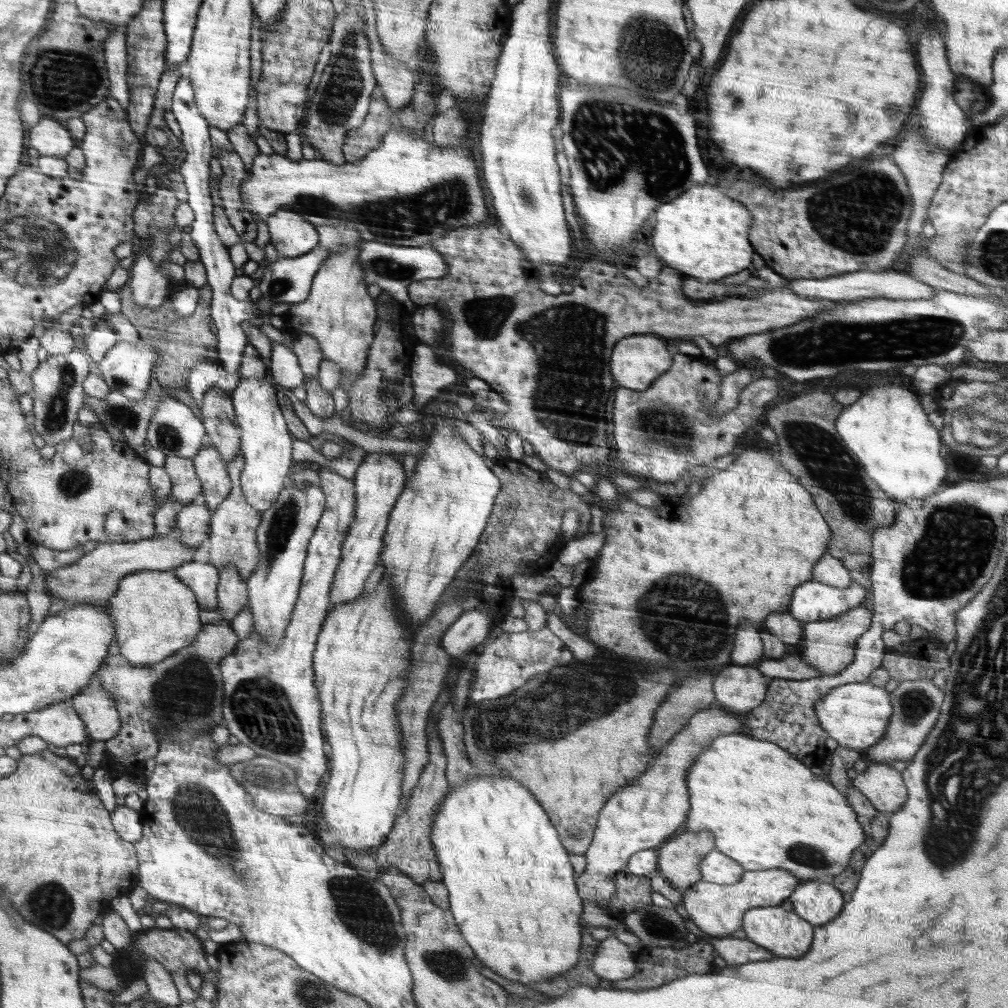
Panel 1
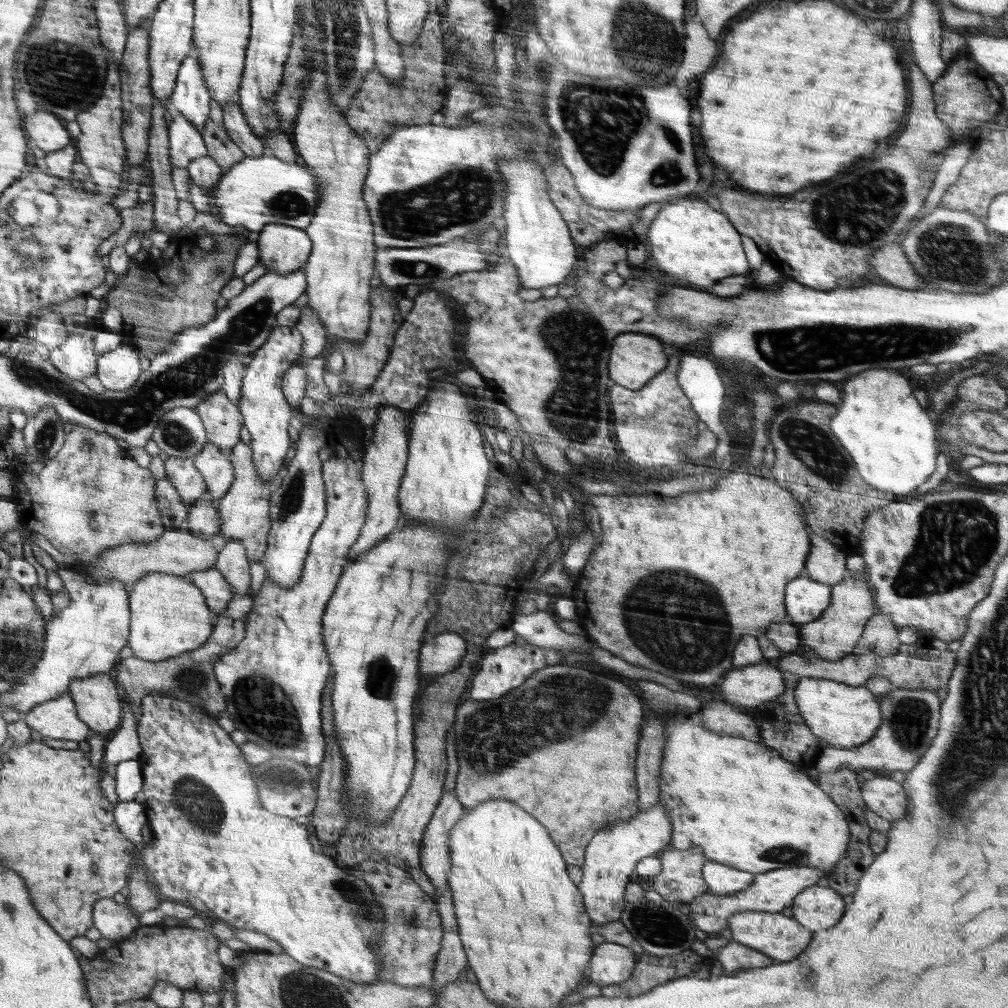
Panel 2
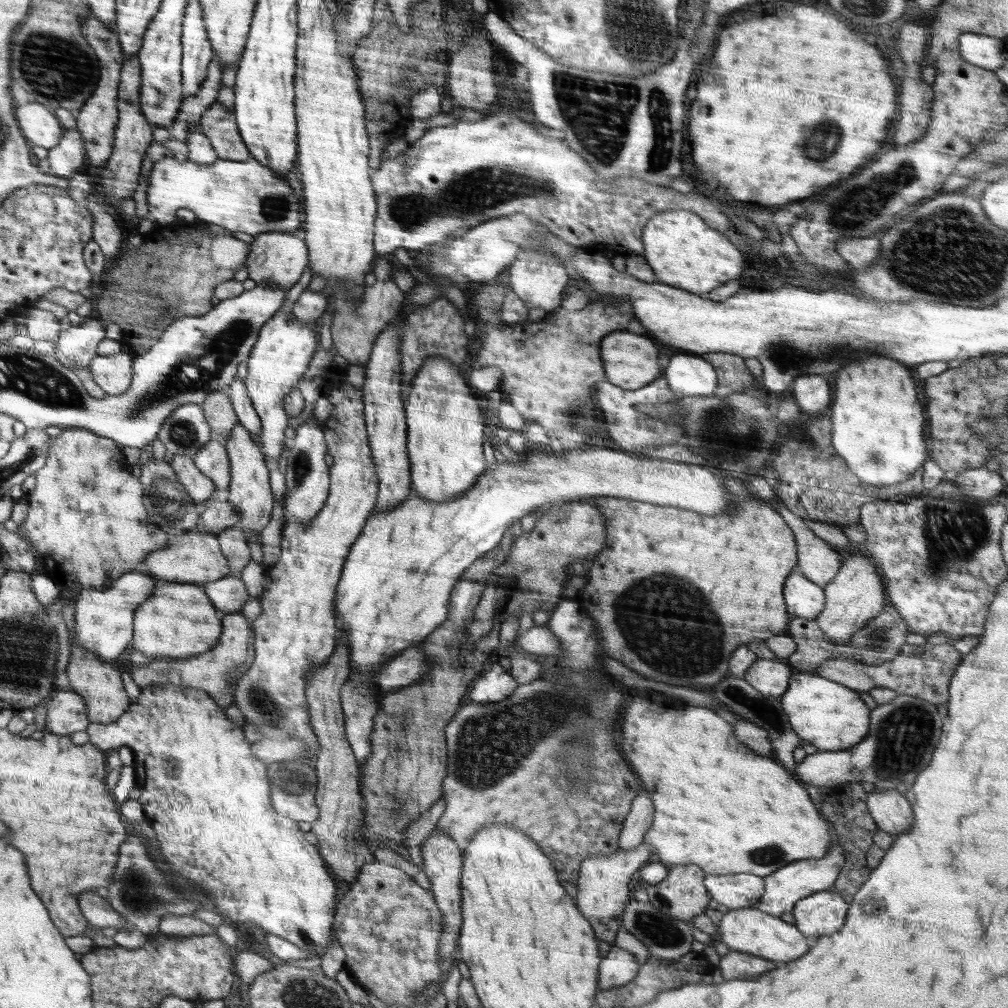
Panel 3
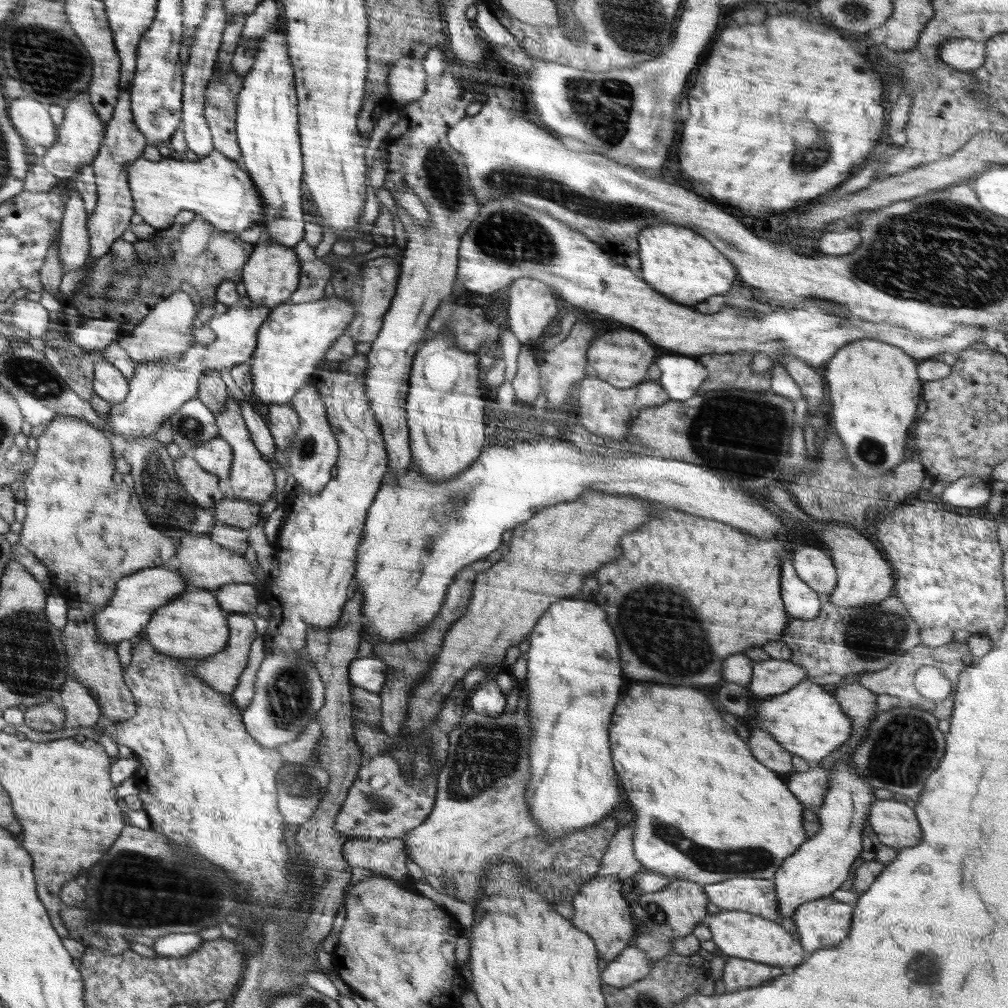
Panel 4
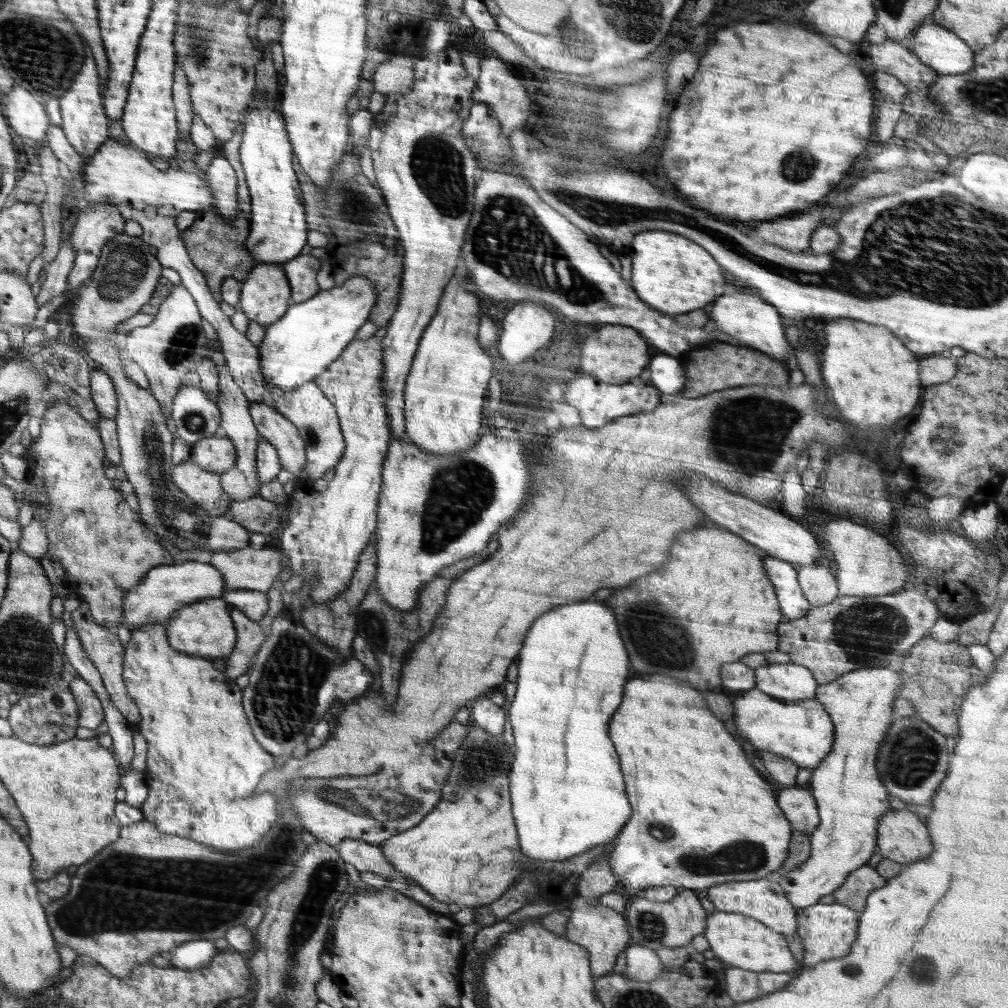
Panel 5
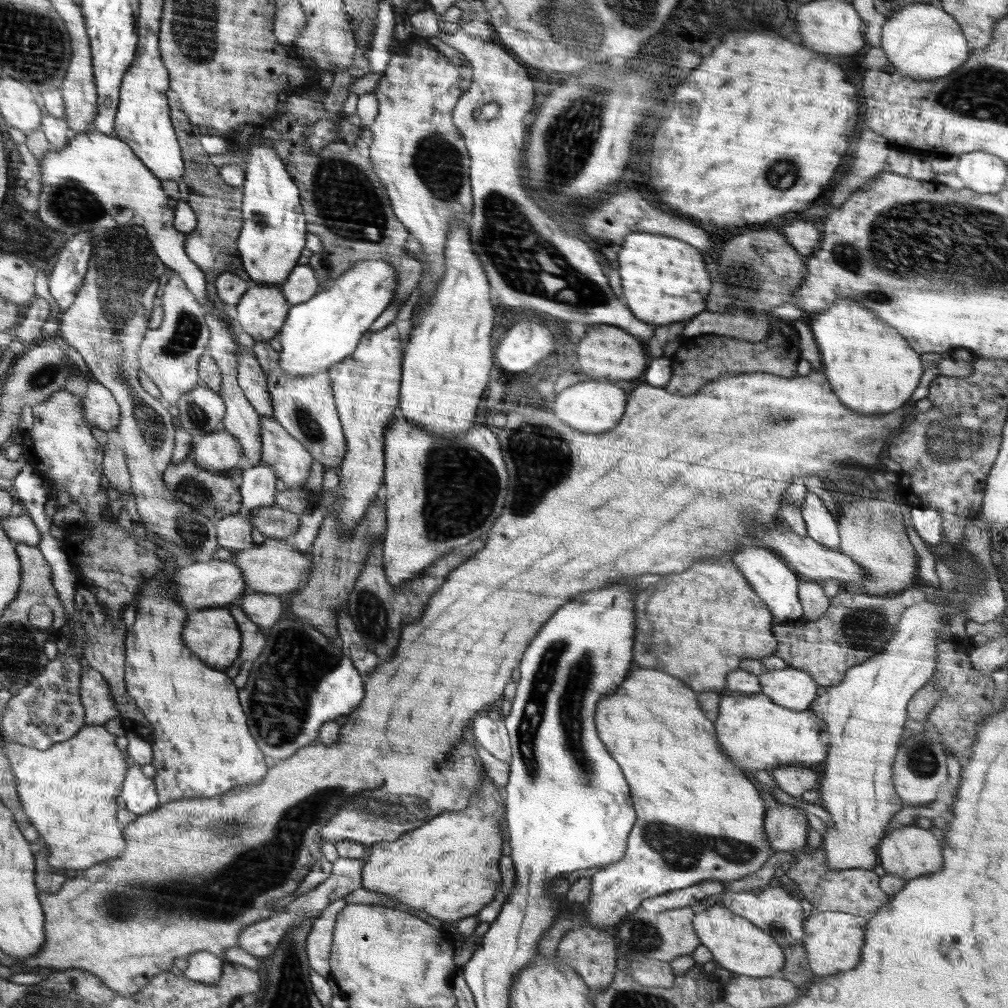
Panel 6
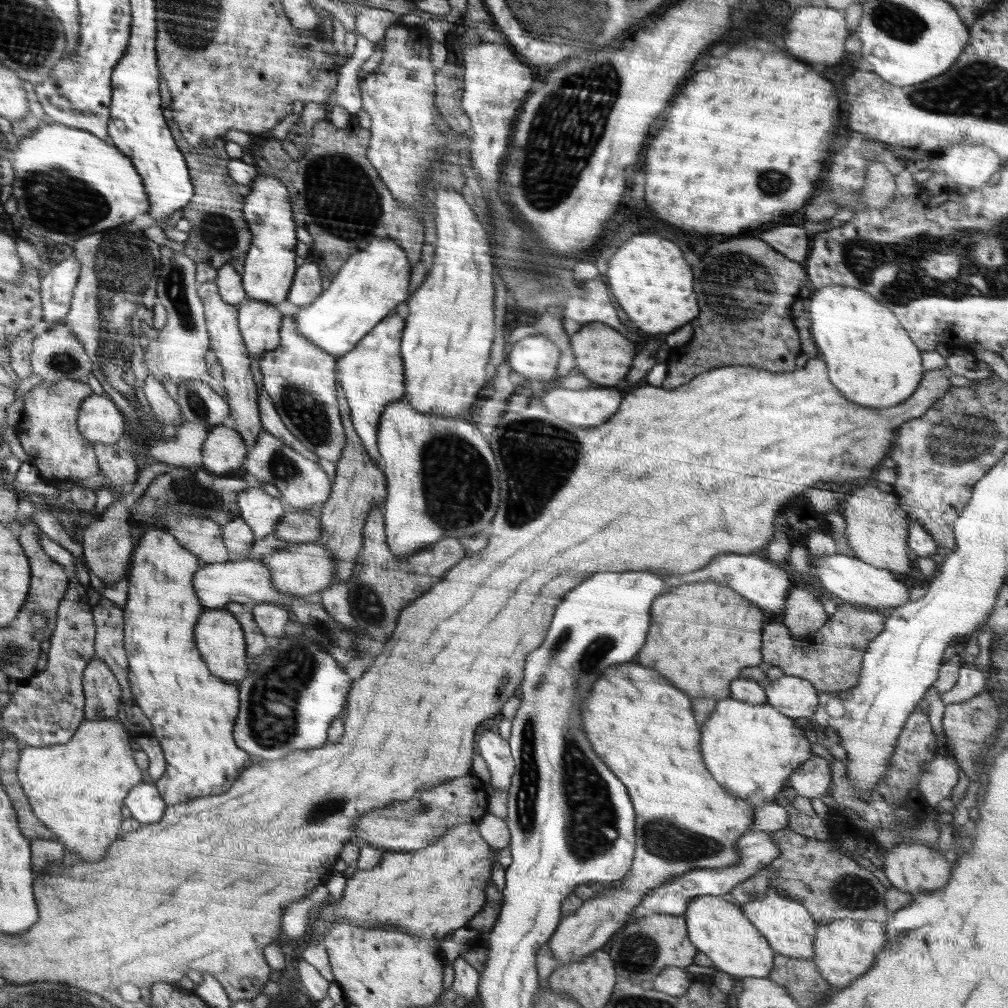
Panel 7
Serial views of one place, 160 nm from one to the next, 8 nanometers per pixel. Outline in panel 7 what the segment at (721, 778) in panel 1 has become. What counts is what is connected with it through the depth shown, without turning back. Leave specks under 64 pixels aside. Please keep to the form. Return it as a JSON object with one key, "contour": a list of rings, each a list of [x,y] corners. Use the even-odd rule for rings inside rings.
{"contour":[[[616,664],[616,666],[610,666],[602,672],[602,676],[594,682],[592,686],[592,692],[590,696],[582,702],[582,728],[586,728],[586,738],[588,742],[592,744],[592,750],[598,754],[598,758],[610,768],[610,772],[616,774],[618,780],[622,780],[622,784],[628,788],[628,794],[630,794],[630,800],[632,801],[636,818],[635,818],[635,848],[633,862],[630,867],[630,871],[626,874],[626,883],[618,883],[618,889],[616,891],[604,891],[604,893],[596,892],[593,898],[589,898],[587,901],[583,901],[582,905],[576,913],[562,919],[559,922],[558,928],[554,931],[554,934],[548,939],[547,944],[551,948],[552,956],[554,960],[560,964],[573,964],[573,962],[580,962],[585,956],[596,952],[599,948],[602,948],[610,936],[622,928],[628,920],[629,916],[640,904],[643,896],[646,896],[647,892],[650,892],[653,888],[656,888],[662,883],[676,878],[676,876],[682,876],[686,872],[692,872],[692,870],[698,870],[698,868],[728,868],[727,866],[734,865],[738,860],[740,860],[740,853],[738,853],[738,842],[737,840],[752,826],[753,820],[755,819],[755,811],[751,804],[748,804],[745,800],[741,798],[736,798],[732,794],[725,790],[725,788],[720,788],[718,782],[710,776],[710,772],[706,770],[702,758],[700,758],[700,728],[690,712],[690,698],[686,694],[682,694],[678,688],[670,686],[666,678],[662,678],[658,672],[650,670],[650,668],[644,668],[640,664]]]}

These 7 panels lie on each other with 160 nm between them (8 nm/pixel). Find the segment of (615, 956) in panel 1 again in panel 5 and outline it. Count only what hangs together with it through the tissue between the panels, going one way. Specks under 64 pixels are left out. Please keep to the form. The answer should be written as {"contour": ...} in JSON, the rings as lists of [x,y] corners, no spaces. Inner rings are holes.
{"contour":[[[629,945],[626,948],[626,970],[622,973],[627,979],[652,982],[665,970],[656,951],[648,946]]]}

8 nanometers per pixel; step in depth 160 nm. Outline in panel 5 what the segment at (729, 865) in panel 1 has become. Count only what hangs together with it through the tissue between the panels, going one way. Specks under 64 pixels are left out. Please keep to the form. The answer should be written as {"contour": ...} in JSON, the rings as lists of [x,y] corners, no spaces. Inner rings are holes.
{"contour":[[[768,878],[718,884],[702,893],[708,895],[716,911],[739,913],[743,916],[748,916],[765,924],[778,934],[787,935],[797,932],[796,914],[798,910],[790,904],[784,889],[778,883],[770,882]]]}

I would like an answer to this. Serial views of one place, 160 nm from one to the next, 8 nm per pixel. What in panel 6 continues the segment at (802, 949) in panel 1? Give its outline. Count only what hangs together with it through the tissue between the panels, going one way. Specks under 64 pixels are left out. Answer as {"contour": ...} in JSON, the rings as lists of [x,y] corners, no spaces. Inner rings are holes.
{"contour":[[[720,902],[698,912],[693,918],[693,929],[701,944],[712,953],[716,965],[726,968],[732,974],[755,978],[772,977],[777,976],[784,966],[783,948],[778,946],[778,941],[747,918],[720,906]]]}

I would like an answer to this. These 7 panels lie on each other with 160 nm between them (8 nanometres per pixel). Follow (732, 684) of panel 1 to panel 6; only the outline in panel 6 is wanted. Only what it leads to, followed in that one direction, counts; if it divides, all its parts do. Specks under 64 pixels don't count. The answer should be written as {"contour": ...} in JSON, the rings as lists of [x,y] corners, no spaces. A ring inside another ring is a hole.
{"contour":[[[790,666],[761,674],[758,678],[762,694],[784,708],[798,712],[809,710],[819,687],[806,671]]]}

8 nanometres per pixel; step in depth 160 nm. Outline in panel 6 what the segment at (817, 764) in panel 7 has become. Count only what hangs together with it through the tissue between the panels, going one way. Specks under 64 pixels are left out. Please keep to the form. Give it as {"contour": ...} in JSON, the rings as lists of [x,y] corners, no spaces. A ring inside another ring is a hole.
{"contour":[[[807,764],[777,766],[772,770],[774,780],[784,792],[802,797],[809,790],[818,790],[821,769]]]}

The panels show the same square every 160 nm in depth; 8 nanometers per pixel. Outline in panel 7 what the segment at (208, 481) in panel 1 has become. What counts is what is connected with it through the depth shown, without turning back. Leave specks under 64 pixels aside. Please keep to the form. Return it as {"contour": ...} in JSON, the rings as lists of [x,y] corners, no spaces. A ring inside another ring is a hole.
{"contour":[[[223,425],[210,430],[202,448],[205,470],[217,475],[224,475],[228,470],[240,468],[248,452],[241,434]]]}

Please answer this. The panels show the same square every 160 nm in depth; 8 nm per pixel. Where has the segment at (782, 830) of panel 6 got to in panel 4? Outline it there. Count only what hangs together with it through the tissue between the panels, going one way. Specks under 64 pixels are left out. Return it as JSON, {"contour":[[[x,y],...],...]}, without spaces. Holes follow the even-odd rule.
{"contour":[[[820,761],[822,765],[808,769],[808,772],[792,772],[786,780],[788,790],[800,801],[804,809],[819,810],[828,785],[829,774],[834,762]]]}

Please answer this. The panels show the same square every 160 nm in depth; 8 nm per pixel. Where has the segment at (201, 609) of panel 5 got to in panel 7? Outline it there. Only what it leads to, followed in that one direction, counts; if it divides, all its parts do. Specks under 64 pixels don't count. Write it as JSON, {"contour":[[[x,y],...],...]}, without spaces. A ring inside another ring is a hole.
{"contour":[[[227,608],[206,609],[206,616],[202,616],[202,624],[198,624],[198,644],[202,644],[202,656],[210,660],[214,676],[222,676],[222,680],[226,682],[242,682],[242,678],[248,672],[245,641],[240,621]]]}

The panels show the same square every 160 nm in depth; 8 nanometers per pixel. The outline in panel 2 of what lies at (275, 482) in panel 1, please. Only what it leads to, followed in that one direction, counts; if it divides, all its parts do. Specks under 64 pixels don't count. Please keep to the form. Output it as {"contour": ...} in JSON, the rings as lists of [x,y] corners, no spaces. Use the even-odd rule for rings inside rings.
{"contour":[[[276,324],[271,328],[266,342],[255,351],[244,372],[238,408],[243,416],[243,426],[252,438],[249,448],[253,451],[257,473],[267,483],[270,483],[270,476],[278,474],[291,448],[288,427],[294,412],[284,397],[281,385],[286,370],[297,364],[302,345],[303,336],[295,326]]]}

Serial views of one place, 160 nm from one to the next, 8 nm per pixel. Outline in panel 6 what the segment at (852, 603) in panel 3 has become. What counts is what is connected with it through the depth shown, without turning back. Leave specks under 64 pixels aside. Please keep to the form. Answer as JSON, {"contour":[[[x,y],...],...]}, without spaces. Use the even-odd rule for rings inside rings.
{"contour":[[[858,496],[847,500],[845,511],[837,522],[838,551],[852,558],[867,572],[867,576],[851,589],[868,595],[884,596],[914,586],[912,582],[918,580],[917,556],[907,534],[905,514],[908,510],[910,509],[898,506],[893,498],[888,496]]]}

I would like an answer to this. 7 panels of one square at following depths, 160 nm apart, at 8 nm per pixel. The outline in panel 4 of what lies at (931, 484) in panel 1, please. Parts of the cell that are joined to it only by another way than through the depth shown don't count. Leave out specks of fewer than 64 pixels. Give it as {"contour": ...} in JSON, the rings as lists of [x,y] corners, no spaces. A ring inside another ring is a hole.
{"contour":[[[864,338],[856,340],[848,346],[842,346],[840,350],[828,361],[826,366],[826,380],[830,388],[830,400],[832,400],[832,418],[834,428],[838,432],[845,453],[851,460],[852,466],[868,477],[875,477],[893,472],[902,462],[910,424],[918,419],[916,408],[920,402],[923,382],[917,376],[918,361],[900,348],[894,348],[890,344],[884,344],[880,340]]]}

